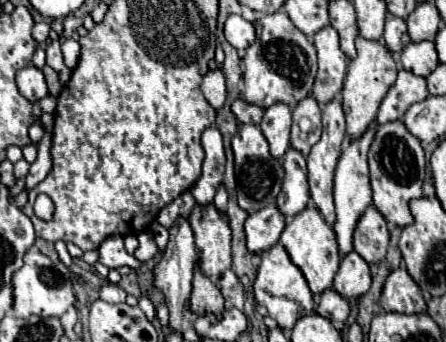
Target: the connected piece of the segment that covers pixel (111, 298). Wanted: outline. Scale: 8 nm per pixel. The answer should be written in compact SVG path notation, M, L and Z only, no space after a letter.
M105 282L101 286L101 294L99 294L105 302L125 302L125 290L119 284L111 284Z

